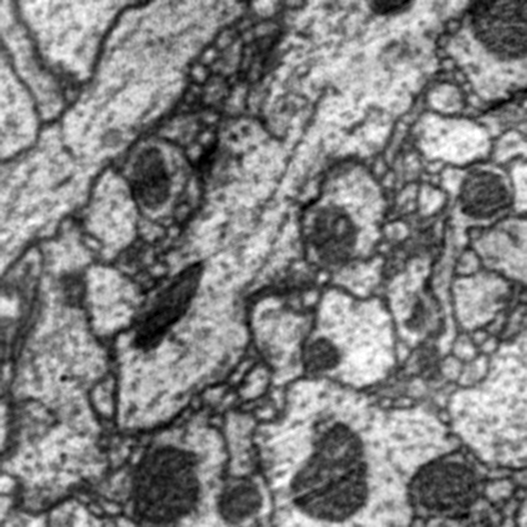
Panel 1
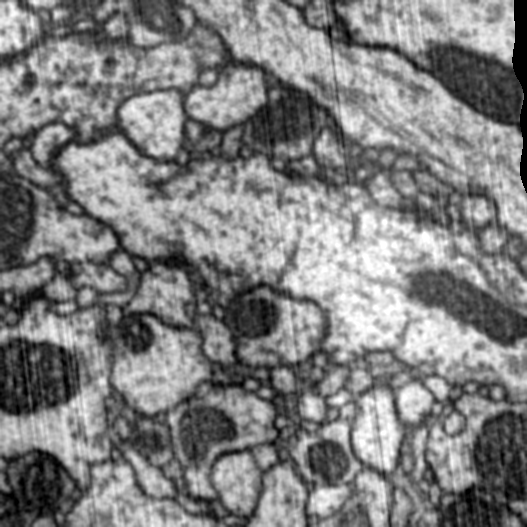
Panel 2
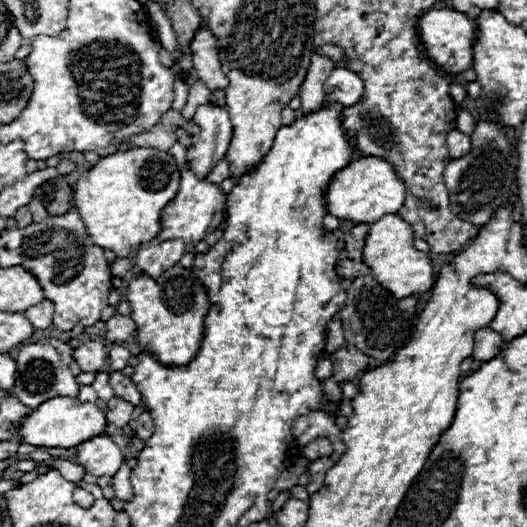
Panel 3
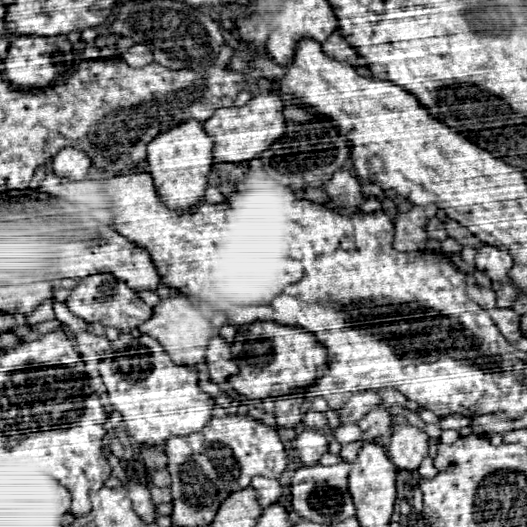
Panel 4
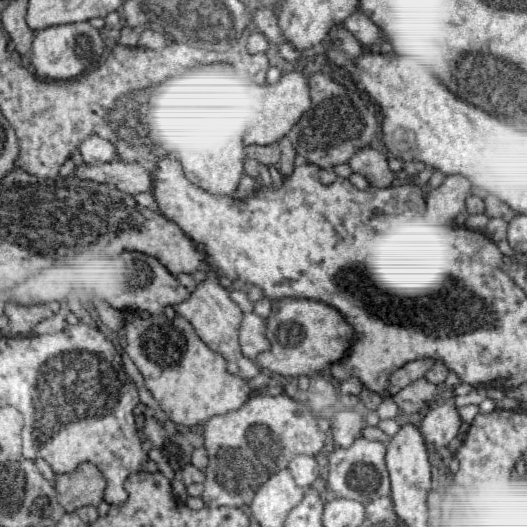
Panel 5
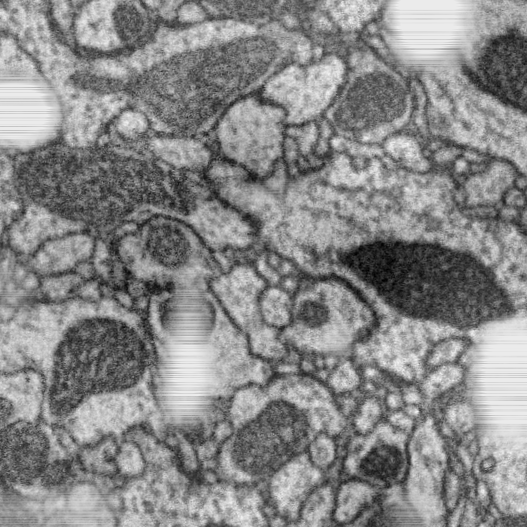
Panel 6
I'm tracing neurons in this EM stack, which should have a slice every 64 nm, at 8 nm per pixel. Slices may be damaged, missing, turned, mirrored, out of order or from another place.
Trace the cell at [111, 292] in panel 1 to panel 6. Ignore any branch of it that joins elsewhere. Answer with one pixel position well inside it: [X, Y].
[252, 134]

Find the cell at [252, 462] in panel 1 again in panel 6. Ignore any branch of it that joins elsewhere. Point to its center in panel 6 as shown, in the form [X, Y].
[59, 257]

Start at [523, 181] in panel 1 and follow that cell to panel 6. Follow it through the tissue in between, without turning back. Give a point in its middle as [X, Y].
[354, 495]

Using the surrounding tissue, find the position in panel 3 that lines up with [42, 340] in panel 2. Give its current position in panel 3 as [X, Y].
[148, 85]

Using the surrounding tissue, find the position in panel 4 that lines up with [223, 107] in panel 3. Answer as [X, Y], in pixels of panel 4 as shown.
[78, 284]

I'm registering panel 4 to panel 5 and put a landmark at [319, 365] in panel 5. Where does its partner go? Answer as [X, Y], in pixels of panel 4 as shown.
[285, 387]

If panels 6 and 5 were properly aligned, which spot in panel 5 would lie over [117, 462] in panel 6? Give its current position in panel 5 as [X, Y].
[99, 494]

